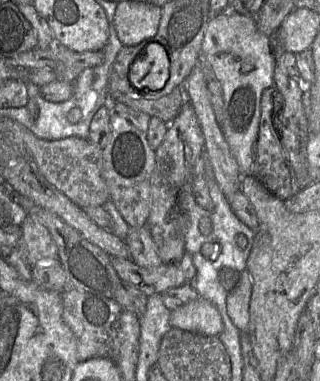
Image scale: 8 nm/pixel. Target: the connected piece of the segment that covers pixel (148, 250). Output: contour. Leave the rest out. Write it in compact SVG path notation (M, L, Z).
M147 225L137 228L130 227L125 242L130 252L130 258L137 265L145 268L156 268L163 264Z

